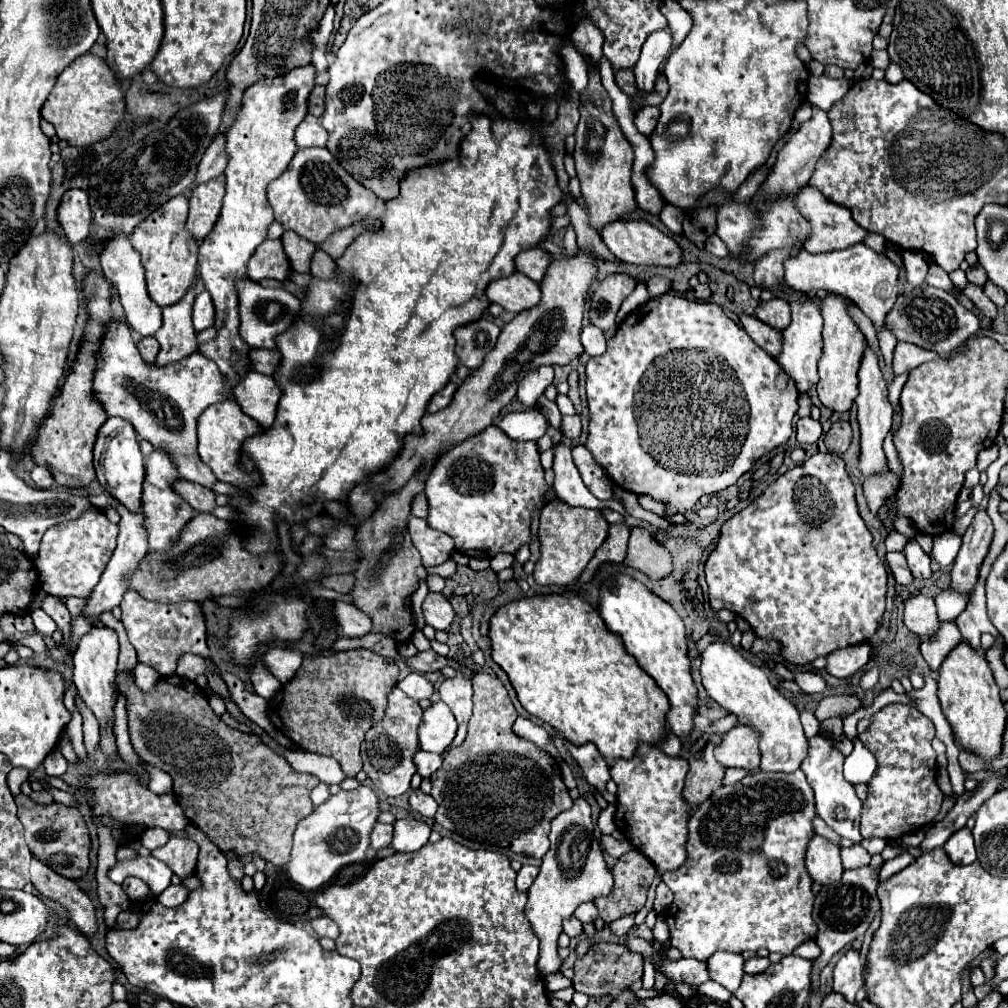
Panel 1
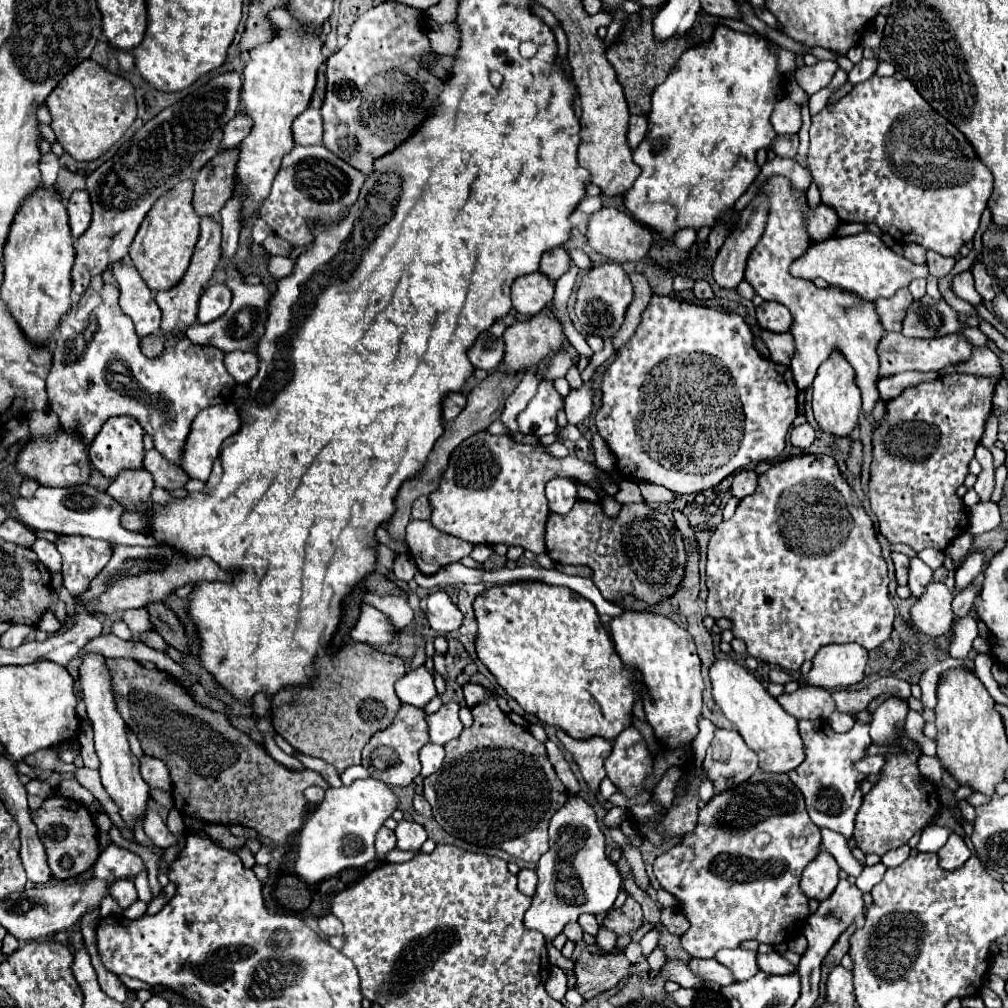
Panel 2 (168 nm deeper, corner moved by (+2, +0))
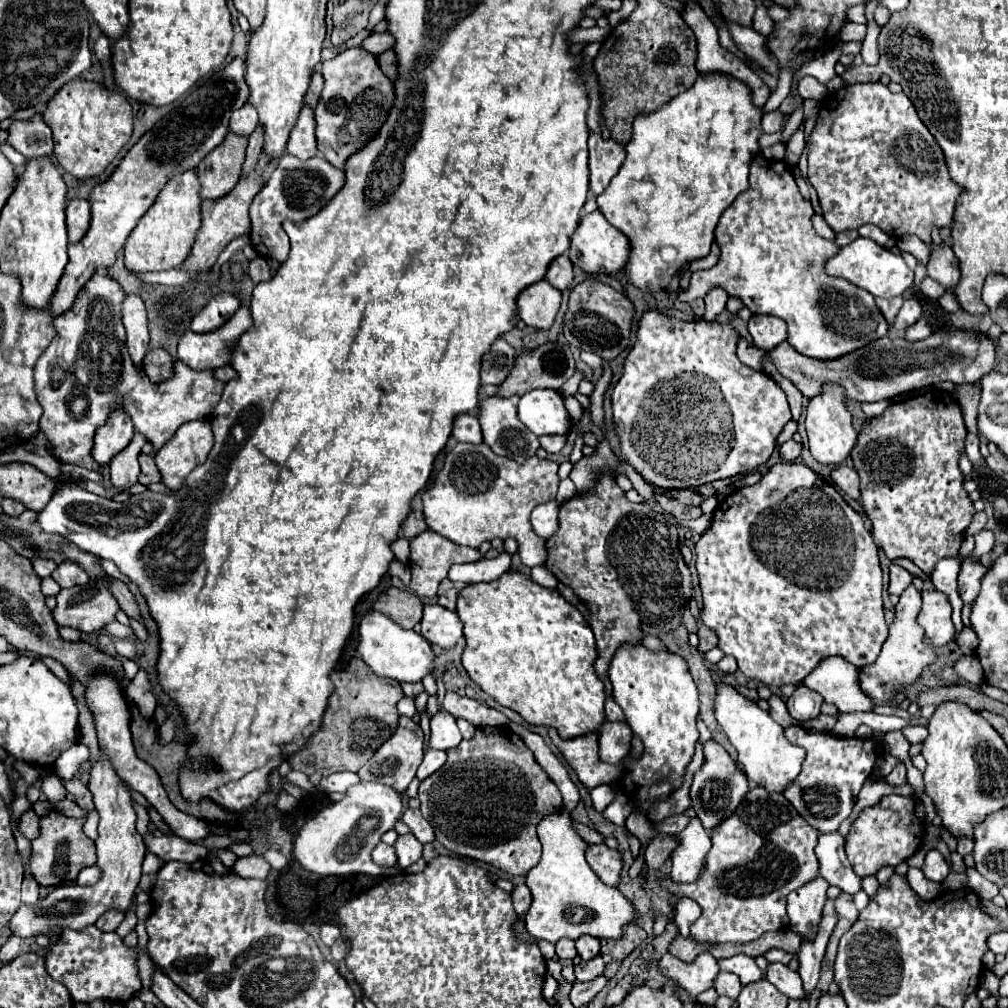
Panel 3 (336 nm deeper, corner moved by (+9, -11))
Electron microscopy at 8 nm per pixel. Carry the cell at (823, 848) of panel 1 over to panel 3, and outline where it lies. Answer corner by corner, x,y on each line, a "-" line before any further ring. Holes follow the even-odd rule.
820,875
796,891
788,895
788,917
790,925
796,933
800,933
804,939
812,939
816,935
822,909
826,903
826,889
828,883

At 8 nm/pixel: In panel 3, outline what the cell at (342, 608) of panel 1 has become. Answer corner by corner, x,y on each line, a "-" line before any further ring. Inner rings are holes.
370,611
362,617
358,627
358,653
366,665
380,677
390,677
396,681
422,681
434,669
434,653
430,643
416,631
406,631
400,625
394,625
386,615

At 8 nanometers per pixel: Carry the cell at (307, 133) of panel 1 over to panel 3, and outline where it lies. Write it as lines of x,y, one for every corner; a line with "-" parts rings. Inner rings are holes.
304,105
294,129
290,131
290,139
288,139
288,145
286,145
290,155
294,155
298,159
310,159
310,157
318,155
314,127
316,127
314,111

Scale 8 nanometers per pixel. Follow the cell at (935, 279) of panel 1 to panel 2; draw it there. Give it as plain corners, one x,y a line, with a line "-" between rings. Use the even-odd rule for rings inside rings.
865,230
855,236
831,238
821,244
811,244
811,248
791,264
791,274
805,280
813,280
819,276
827,280
827,284
853,290
865,300
877,300
879,296
889,298
895,294
895,290
907,288
909,282
915,278
927,278
929,268
927,264
917,266
907,258
895,254
883,244
879,236

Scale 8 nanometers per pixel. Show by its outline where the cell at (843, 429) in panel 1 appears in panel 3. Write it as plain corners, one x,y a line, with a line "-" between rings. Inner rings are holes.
846,463
834,467
834,471
830,473
832,481
846,493
850,495
852,499
860,501
860,479
858,479
858,473
854,467
848,467

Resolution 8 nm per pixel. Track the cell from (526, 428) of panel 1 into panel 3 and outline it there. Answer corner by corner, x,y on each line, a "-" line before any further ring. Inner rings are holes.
534,389
520,397
518,417
536,437
570,431
570,415
564,409
562,395
554,389

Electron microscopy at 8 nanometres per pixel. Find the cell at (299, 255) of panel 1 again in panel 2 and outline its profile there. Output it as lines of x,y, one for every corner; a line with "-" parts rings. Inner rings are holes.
269,234
269,236
261,242
261,246
263,246
265,252
271,254
271,256
289,256
289,250
291,250
291,246
289,246
285,240
281,240
279,236
275,236
275,234

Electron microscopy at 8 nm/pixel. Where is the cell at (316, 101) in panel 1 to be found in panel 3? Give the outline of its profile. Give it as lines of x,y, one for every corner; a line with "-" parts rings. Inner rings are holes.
312,73
312,81
310,81
310,87
308,87
308,93
306,93
306,105
308,107
316,107
316,101
320,99
320,93
322,93
322,85
324,85
324,79
320,73

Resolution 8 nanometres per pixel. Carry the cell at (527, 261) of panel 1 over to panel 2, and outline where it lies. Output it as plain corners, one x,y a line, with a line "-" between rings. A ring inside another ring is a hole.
559,246
559,248
553,248
553,250
543,254
539,272
549,276
551,280
557,280
557,278
561,278
569,270
569,266
571,266
569,254
567,254
567,250
563,246

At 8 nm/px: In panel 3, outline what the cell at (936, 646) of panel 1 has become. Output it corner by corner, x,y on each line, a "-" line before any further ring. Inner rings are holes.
964,557
964,563
962,563
962,569
960,569
960,575
958,575
958,593
964,601
964,605
970,605
978,593
980,593
980,581
982,577
986,575
986,567
988,561
972,561
968,557

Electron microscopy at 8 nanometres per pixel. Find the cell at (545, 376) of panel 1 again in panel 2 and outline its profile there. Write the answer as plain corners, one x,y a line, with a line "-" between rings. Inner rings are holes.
527,372
523,376
521,384
505,400
505,408
503,408
503,414
501,414
501,422
509,428
511,434
517,434
519,432
519,428
517,428
517,416
527,408
529,400
535,396
537,384
539,384
539,378
535,374
531,374
531,372

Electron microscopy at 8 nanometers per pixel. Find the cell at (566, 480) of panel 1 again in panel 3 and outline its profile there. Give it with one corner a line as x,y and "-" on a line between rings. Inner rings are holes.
558,501
542,503
532,511
532,527
538,537
548,539
550,535
554,535
554,531
558,529
558,513
560,513

